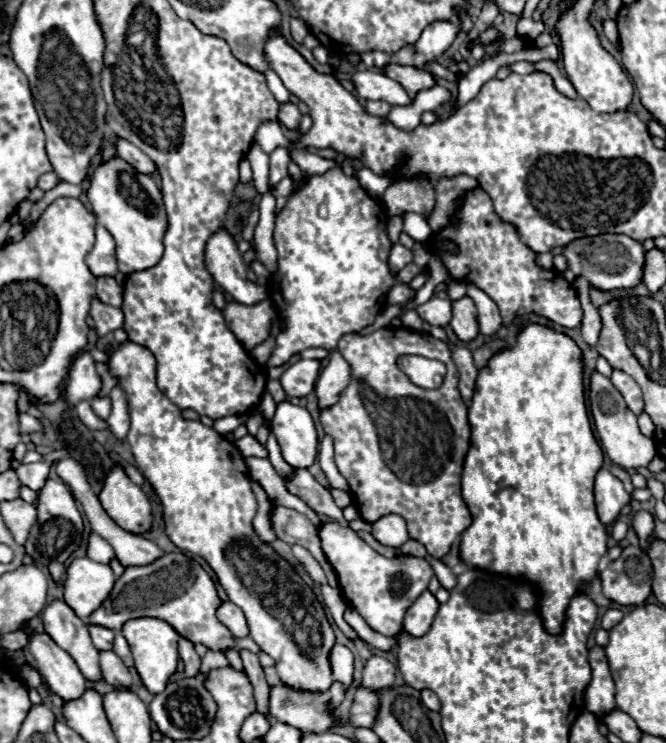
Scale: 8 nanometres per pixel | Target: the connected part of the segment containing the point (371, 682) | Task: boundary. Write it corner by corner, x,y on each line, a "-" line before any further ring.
370,656
362,670
362,686
378,692
380,688
390,688
396,678
396,668
382,656

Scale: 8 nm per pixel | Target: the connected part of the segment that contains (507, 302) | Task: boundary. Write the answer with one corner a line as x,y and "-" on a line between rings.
482,188
464,196
460,226
444,228
434,238
430,238
426,246
432,246
434,240
454,240
458,244
458,256
444,254
444,264
448,272
454,280
470,282
482,288
498,304
504,324
512,322
516,314
536,312
564,328
580,326
582,306
576,290
572,290
572,286
564,280
562,274
558,276
556,270
548,272
536,268
536,254
516,236
516,228
512,228
512,224
504,224
496,216
492,200

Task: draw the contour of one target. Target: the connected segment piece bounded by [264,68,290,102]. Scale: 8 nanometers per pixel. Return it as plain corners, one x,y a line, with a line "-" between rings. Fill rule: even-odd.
268,68
268,70
264,72
264,76
266,76
266,80
268,80
268,88
270,88
270,92
274,94
274,98
276,98
278,102
288,102
288,100
290,100
290,92
286,90
286,86
284,86
282,80
278,78
278,74

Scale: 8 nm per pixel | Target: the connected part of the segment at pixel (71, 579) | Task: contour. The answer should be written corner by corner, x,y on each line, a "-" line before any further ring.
74,558
72,564
66,570
66,582
64,582
64,602
82,618
88,620
88,616
102,606
102,602
108,598
116,582
116,576
110,566
98,564
94,560
86,558

